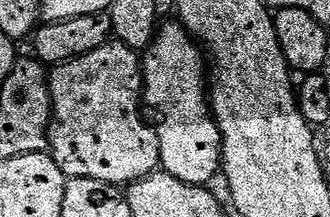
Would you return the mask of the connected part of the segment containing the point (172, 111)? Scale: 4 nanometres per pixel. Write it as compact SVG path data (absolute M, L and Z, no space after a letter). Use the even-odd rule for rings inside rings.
M179 22L165 23L157 31L155 40L142 56L142 100L149 109L152 107L160 112L158 146L163 171L187 184L208 186L222 168L220 128L212 116L206 76L192 76L192 47L195 44L197 41Z

